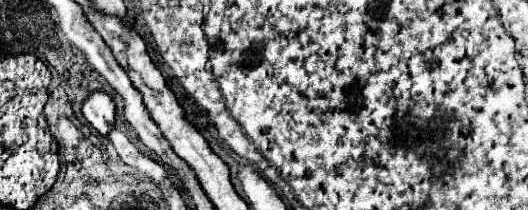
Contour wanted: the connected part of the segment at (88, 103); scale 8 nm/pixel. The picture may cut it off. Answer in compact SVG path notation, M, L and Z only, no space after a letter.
M94 90L82 102L82 114L102 136L114 126L114 102L104 90Z

